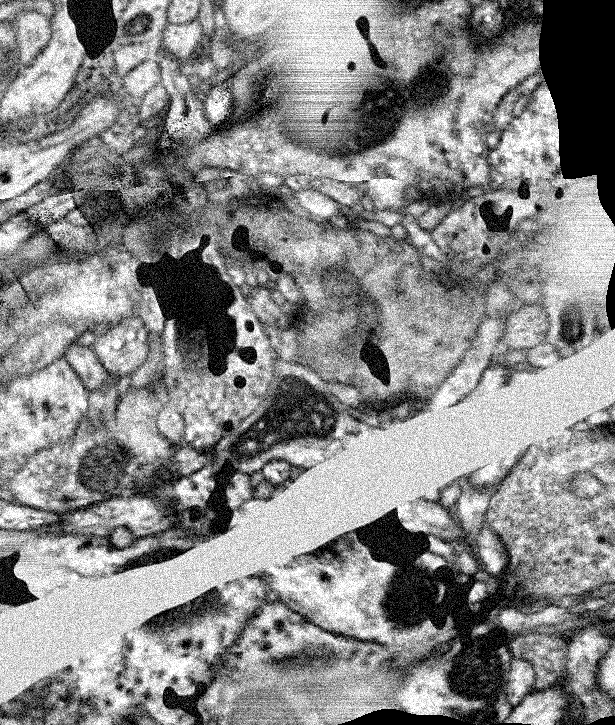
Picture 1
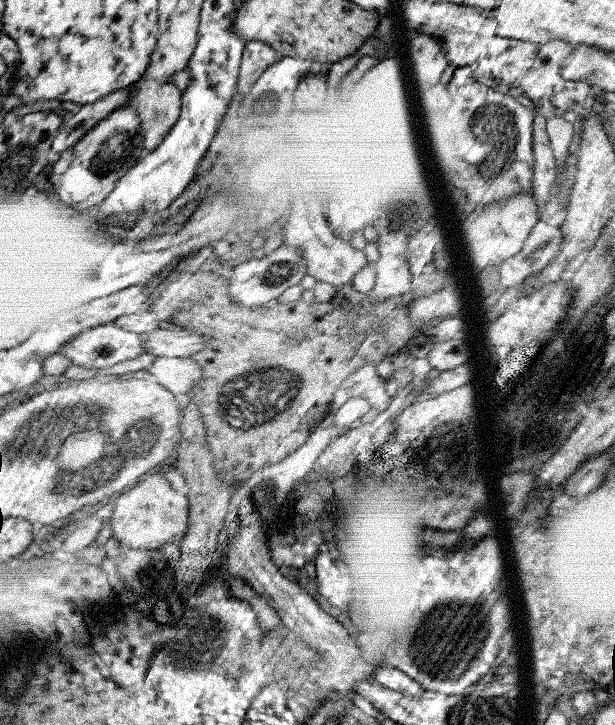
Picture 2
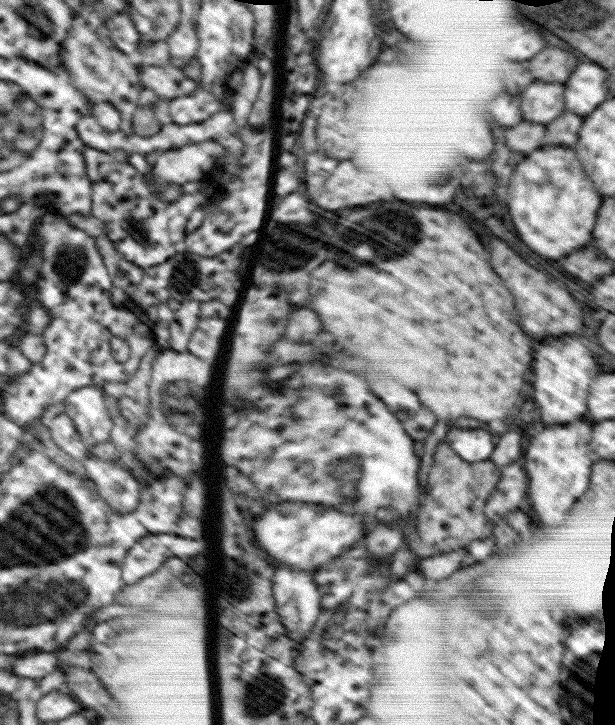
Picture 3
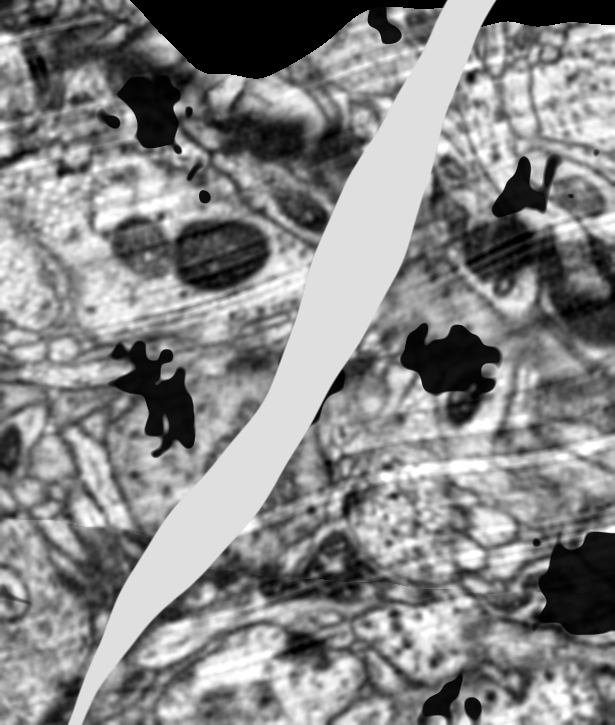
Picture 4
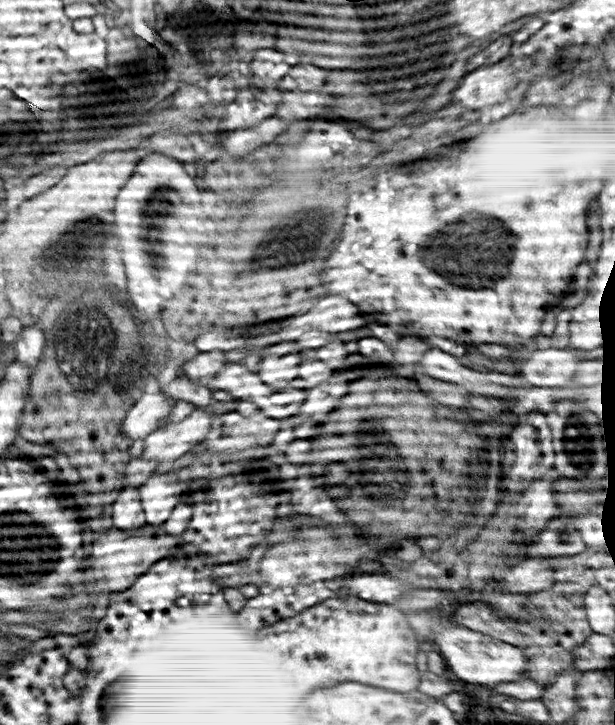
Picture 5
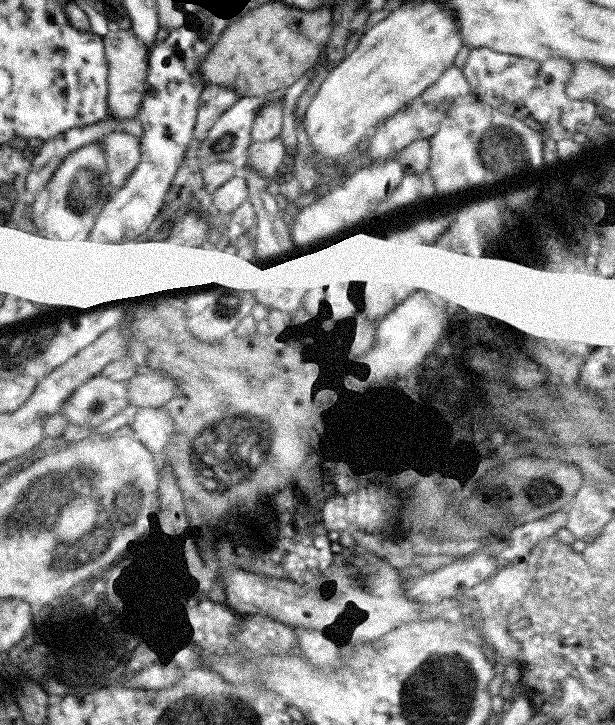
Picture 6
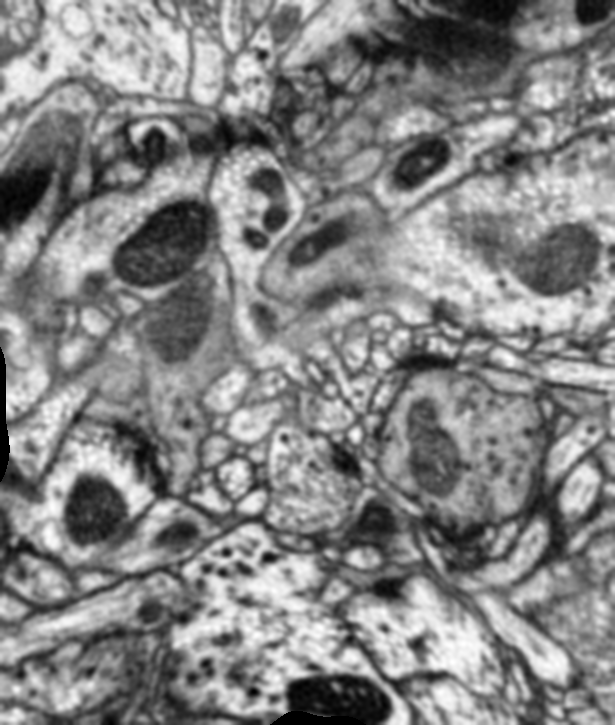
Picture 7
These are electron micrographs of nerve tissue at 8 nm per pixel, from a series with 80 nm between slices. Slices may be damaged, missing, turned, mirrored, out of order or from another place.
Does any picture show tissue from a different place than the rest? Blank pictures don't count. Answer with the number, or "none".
3

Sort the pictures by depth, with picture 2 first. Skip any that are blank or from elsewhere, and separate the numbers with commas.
2, 6, 1, 4, 7, 5

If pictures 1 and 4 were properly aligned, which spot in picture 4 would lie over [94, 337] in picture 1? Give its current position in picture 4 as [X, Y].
[548, 485]

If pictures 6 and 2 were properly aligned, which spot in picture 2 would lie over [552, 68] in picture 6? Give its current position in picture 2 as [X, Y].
[546, 51]

